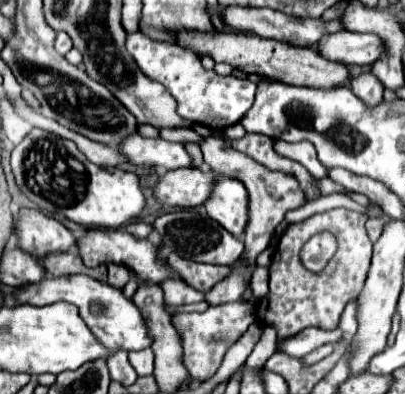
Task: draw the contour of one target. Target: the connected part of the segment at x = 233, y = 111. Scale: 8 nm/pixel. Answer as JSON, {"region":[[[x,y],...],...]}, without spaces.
{"region":[[[137,31],[137,33],[129,33],[127,51],[133,55],[139,69],[147,77],[167,87],[167,91],[177,99],[177,113],[185,119],[207,125],[209,129],[215,129],[215,131],[227,129],[239,123],[239,119],[243,119],[243,115],[253,105],[255,91],[257,91],[255,83],[251,83],[249,79],[239,79],[233,75],[223,77],[223,75],[217,75],[215,71],[207,71],[203,69],[201,59],[197,59],[197,55],[177,47],[175,43],[155,41],[143,35],[141,31]]]}

